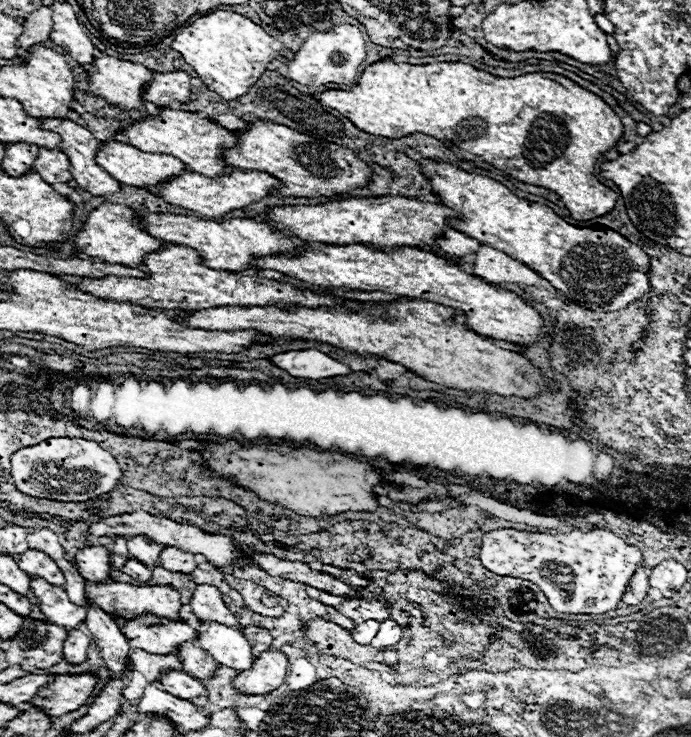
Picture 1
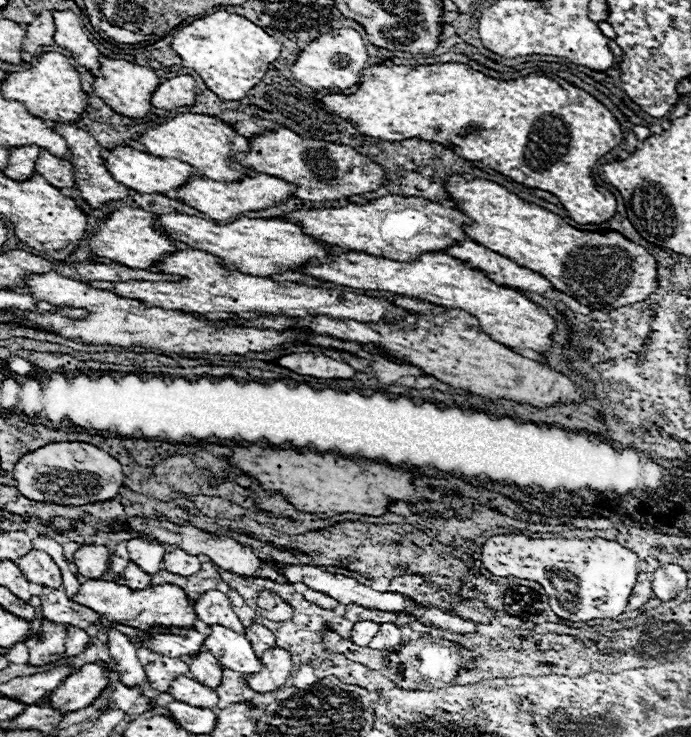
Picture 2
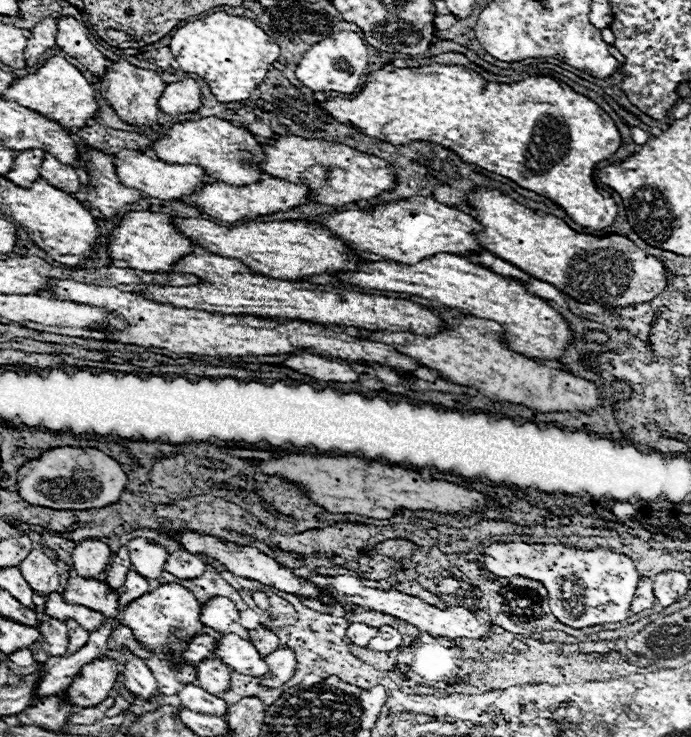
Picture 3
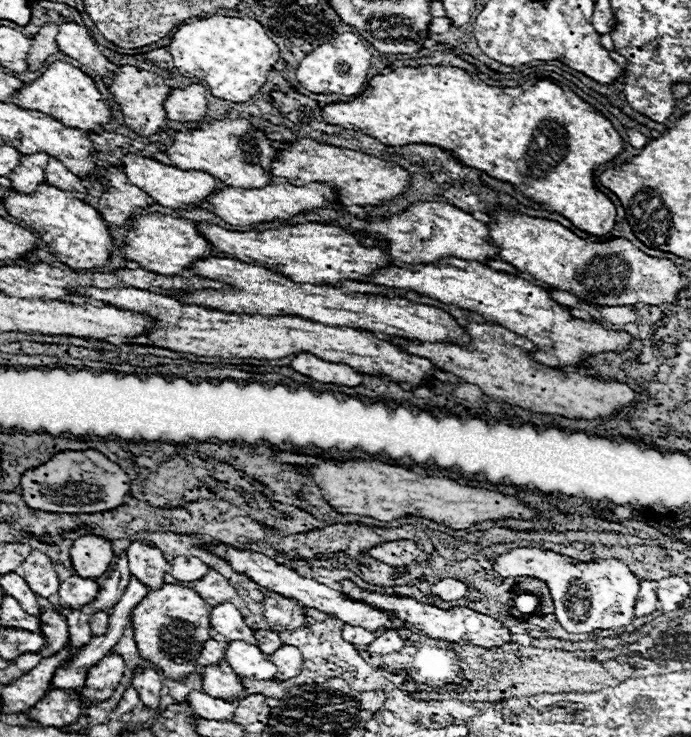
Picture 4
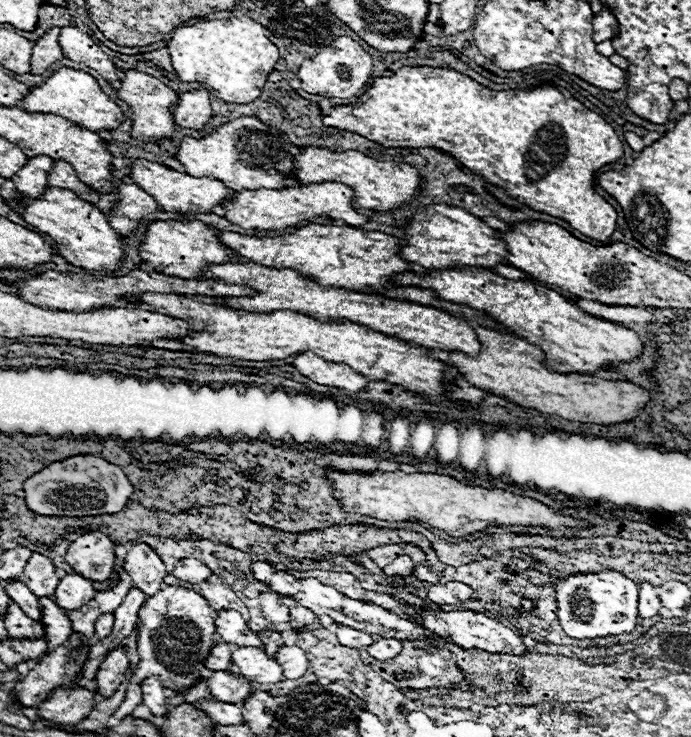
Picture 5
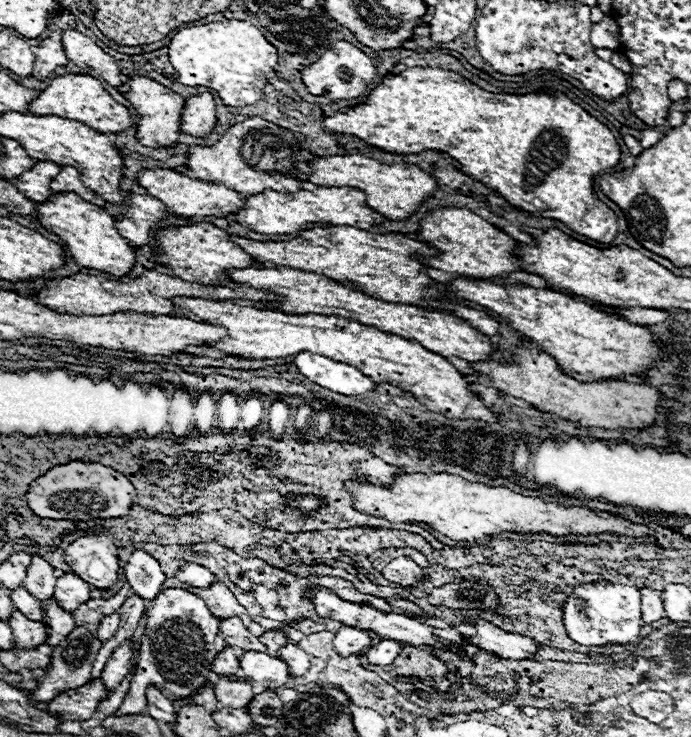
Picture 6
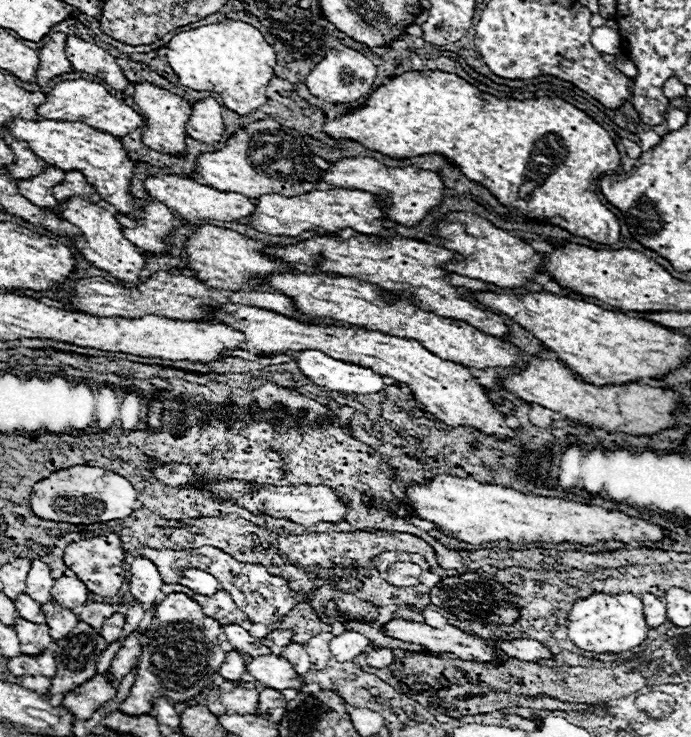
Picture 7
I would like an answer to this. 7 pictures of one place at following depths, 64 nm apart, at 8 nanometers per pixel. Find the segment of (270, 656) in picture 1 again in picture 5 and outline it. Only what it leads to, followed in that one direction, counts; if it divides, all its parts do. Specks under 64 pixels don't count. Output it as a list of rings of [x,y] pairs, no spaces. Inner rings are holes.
[[[282,646],[276,654],[274,660],[282,666],[284,678],[300,678],[308,670],[308,660],[304,652],[298,646]]]

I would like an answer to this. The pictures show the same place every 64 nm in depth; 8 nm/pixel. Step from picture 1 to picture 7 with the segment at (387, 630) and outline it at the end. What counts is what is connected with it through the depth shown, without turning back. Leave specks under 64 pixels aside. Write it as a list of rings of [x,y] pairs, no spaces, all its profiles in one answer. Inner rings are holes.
[[[374,648],[366,654],[366,664],[372,668],[386,668],[394,662],[394,650],[392,648]]]

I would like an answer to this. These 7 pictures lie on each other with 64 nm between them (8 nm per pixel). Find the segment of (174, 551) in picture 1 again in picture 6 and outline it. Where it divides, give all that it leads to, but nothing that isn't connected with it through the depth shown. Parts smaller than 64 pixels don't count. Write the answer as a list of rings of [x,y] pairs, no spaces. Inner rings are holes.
[[[184,562],[178,568],[176,578],[180,582],[186,582],[186,584],[196,586],[196,588],[206,588],[206,586],[210,586],[214,582],[214,574],[208,568],[200,566],[200,564],[194,564],[194,562]]]

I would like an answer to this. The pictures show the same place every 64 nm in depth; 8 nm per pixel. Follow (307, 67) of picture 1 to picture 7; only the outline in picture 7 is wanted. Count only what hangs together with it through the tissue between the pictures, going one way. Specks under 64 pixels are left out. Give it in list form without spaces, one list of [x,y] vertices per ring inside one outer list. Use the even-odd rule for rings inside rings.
[[[338,44],[336,48],[328,50],[324,60],[310,70],[304,84],[308,86],[310,94],[320,100],[326,100],[330,104],[350,104],[370,92],[374,78],[376,78],[376,66],[362,52]]]

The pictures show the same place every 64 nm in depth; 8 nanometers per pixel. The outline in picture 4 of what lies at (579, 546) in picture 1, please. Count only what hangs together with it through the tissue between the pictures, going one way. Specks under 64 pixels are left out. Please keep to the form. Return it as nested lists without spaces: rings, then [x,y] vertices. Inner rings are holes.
[[[514,548],[494,556],[492,568],[504,578],[534,576],[538,580],[544,580],[546,586],[550,588],[556,620],[572,634],[628,626],[634,618],[638,578],[632,576],[628,564],[624,564],[618,558],[578,562],[552,550]]]

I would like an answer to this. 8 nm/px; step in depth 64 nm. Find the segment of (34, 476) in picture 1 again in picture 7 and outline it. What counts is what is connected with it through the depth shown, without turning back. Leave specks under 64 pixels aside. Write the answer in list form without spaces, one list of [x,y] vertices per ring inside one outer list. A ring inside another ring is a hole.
[[[76,464],[52,472],[52,476],[36,482],[30,496],[30,508],[42,520],[94,524],[94,522],[108,522],[108,520],[124,520],[136,508],[140,508],[140,502],[136,498],[134,486],[124,476],[98,466]]]

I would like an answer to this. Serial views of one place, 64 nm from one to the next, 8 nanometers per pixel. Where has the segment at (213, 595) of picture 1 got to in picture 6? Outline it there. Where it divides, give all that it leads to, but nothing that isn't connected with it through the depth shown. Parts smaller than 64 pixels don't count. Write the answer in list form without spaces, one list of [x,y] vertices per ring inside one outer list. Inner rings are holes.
[[[238,616],[222,618],[220,620],[220,632],[224,640],[232,646],[238,646],[242,650],[256,650],[256,652],[266,652],[266,646],[258,640],[258,636],[252,636],[250,630],[242,624]]]

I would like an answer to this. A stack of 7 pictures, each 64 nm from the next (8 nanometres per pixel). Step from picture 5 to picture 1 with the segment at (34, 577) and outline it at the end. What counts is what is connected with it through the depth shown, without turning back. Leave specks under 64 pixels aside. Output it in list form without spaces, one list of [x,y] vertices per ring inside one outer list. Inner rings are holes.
[[[28,548],[24,554],[18,556],[16,560],[20,564],[20,568],[32,576],[32,574],[38,574],[38,576],[44,576],[44,580],[48,580],[50,584],[56,584],[56,586],[64,586],[66,580],[64,580],[64,574],[60,572],[60,568],[54,564],[54,560],[40,552],[40,550],[32,550]]]

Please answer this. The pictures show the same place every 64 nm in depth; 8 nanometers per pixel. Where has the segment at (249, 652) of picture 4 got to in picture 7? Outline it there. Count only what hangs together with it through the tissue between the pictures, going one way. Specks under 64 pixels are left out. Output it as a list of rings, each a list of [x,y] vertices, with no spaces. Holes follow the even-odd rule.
[[[274,654],[256,656],[256,658],[248,656],[246,666],[248,666],[248,674],[254,676],[266,688],[302,690],[300,676],[294,672],[292,664],[288,660],[284,660],[282,656],[274,656]]]

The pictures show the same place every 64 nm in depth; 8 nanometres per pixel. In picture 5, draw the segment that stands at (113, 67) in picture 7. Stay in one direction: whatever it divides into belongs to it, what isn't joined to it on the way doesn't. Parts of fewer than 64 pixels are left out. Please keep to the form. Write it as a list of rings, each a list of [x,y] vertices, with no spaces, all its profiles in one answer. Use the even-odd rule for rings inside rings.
[[[66,26],[60,30],[58,42],[60,42],[60,48],[66,58],[94,68],[108,82],[118,80],[118,72],[116,72],[114,62],[102,52],[100,46],[94,44],[94,40],[84,30],[80,30],[76,26]]]

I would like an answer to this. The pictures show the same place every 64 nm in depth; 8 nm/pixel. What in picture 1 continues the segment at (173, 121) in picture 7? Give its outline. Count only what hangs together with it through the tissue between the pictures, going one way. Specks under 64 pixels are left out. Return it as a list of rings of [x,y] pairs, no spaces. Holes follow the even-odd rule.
[[[98,52],[94,56],[94,62],[86,64],[84,70],[88,74],[90,92],[126,110],[140,108],[140,88],[144,86],[144,80],[152,76],[152,70],[148,70],[146,66],[128,60],[118,60],[104,52]]]

